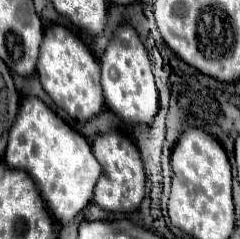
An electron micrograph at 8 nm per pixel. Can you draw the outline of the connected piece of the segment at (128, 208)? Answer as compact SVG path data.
M105 132L93 138L93 154L101 164L101 178L95 186L95 198L103 210L109 212L133 212L139 208L145 196L145 170L137 146L121 132Z

